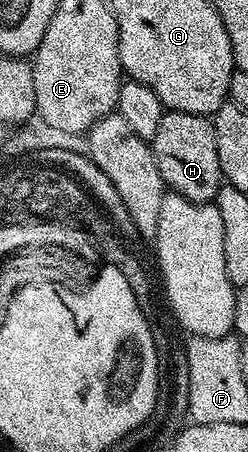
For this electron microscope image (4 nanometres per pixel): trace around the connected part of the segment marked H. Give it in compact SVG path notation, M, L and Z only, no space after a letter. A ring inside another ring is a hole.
M172 109L164 112L157 135L149 142L157 171L170 192L202 205L214 202L223 172L217 155L217 135L210 116Z

